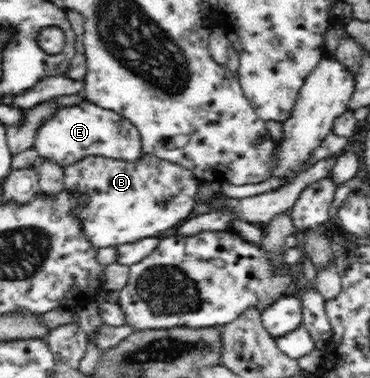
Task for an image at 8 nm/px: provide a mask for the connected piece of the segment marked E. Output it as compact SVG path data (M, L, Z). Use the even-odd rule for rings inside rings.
M84 99L80 104L64 106L52 121L42 125L33 149L43 161L64 170L86 157L100 156L132 163L140 161L146 154L142 142L140 130L124 114Z

